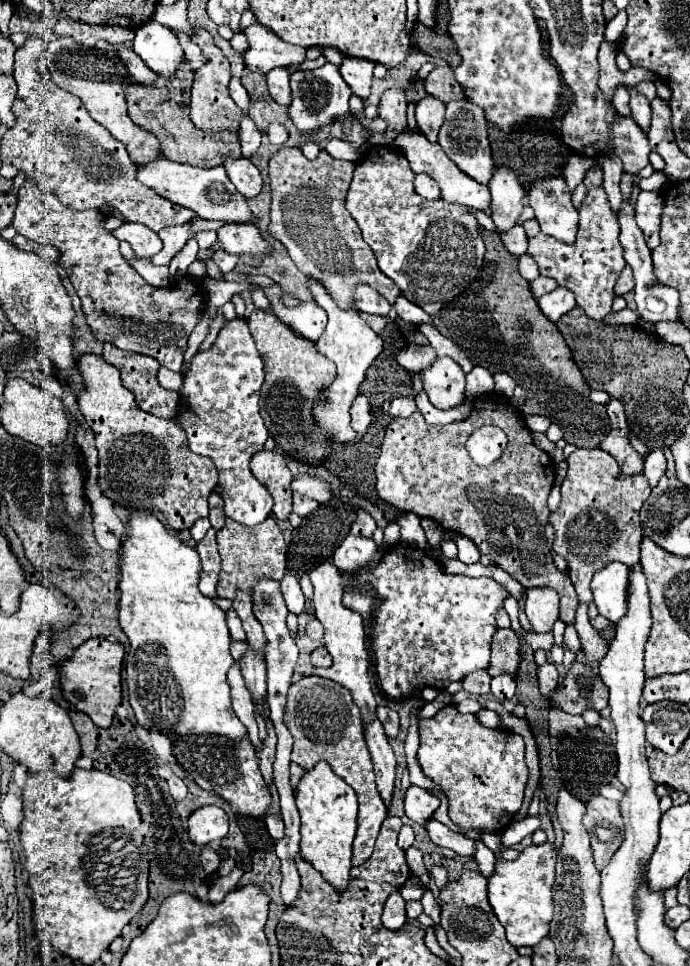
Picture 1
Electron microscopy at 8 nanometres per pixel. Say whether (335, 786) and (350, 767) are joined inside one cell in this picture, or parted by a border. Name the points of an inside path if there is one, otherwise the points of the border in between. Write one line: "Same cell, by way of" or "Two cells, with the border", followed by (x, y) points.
Two cells, with the border (305, 771), (313, 769), (318, 761), (326, 760), (334, 770), (334, 773), (343, 777), (344, 781), (354, 789), (359, 803), (356, 837)

